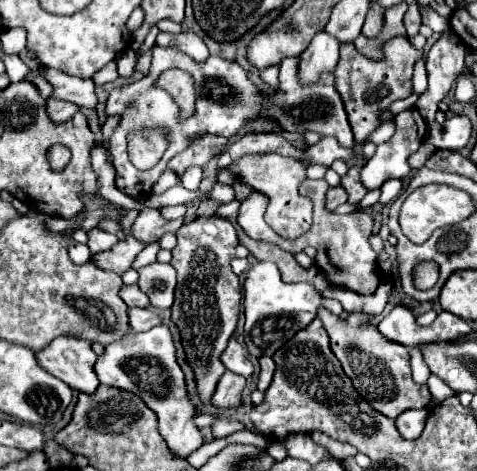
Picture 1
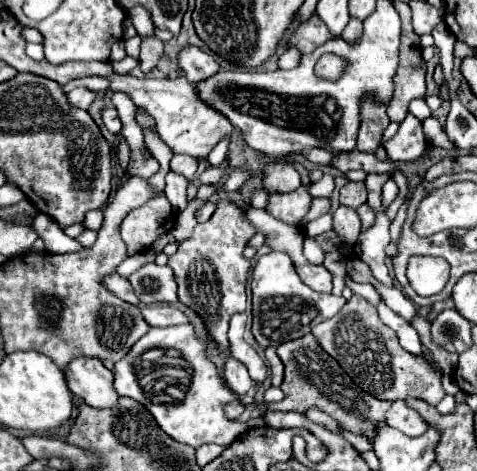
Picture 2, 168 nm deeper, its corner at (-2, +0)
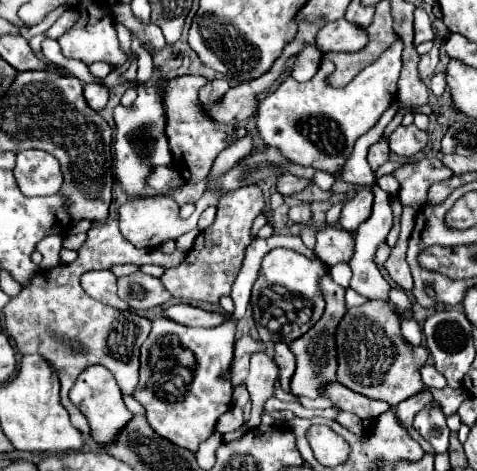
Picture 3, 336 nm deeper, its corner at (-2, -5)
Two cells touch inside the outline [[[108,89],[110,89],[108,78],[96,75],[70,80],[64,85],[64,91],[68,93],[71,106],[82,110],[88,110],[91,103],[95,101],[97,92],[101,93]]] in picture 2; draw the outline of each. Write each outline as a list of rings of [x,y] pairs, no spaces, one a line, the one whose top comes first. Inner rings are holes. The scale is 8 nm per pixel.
[[[87,76],[81,79],[70,80],[68,84],[64,85],[64,91],[69,93],[70,90],[74,90],[77,87],[85,87],[101,93],[104,90],[110,89],[110,81],[108,81],[107,77]]]
[[[77,87],[74,90],[70,90],[68,93],[68,101],[73,107],[77,107],[82,110],[88,110],[91,103],[95,101],[96,91],[89,90],[85,87]]]

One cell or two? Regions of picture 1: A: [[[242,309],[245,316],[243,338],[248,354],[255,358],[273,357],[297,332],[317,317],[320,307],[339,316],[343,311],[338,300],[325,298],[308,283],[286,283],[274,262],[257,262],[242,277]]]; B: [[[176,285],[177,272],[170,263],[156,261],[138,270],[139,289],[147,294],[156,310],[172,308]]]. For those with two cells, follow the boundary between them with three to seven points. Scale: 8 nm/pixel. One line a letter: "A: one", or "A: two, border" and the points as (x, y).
A: one
B: one

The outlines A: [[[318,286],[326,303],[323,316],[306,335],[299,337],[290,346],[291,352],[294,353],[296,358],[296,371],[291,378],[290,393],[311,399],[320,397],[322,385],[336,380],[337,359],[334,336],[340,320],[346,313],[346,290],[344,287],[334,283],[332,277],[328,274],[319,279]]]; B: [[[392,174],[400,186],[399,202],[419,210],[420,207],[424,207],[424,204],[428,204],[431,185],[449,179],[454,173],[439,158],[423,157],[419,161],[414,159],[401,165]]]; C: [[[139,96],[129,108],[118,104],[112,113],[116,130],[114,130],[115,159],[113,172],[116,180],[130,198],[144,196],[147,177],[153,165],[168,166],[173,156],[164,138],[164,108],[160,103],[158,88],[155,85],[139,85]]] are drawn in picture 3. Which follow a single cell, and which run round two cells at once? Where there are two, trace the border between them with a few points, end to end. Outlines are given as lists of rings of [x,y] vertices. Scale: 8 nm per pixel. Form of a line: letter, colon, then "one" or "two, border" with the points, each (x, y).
A: one
B: one
C: one

